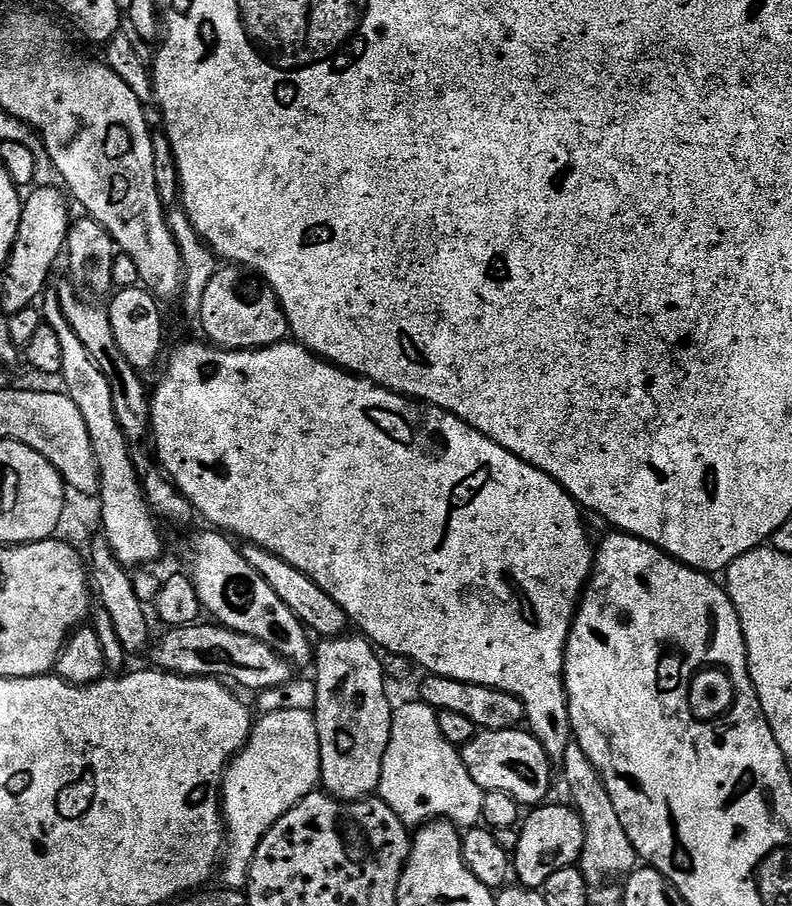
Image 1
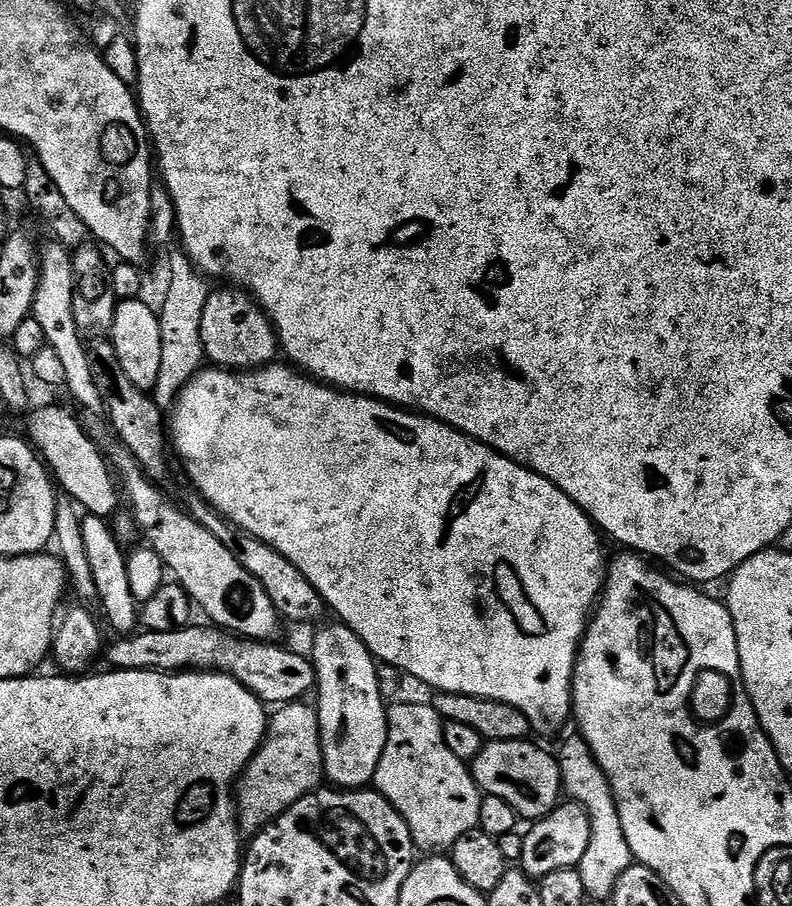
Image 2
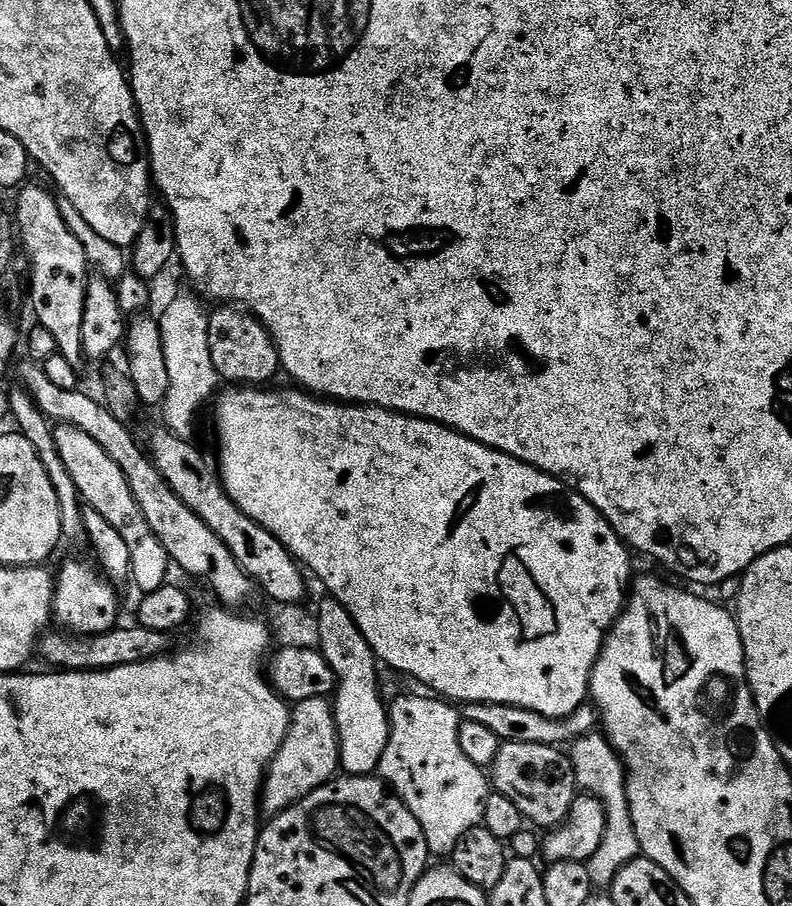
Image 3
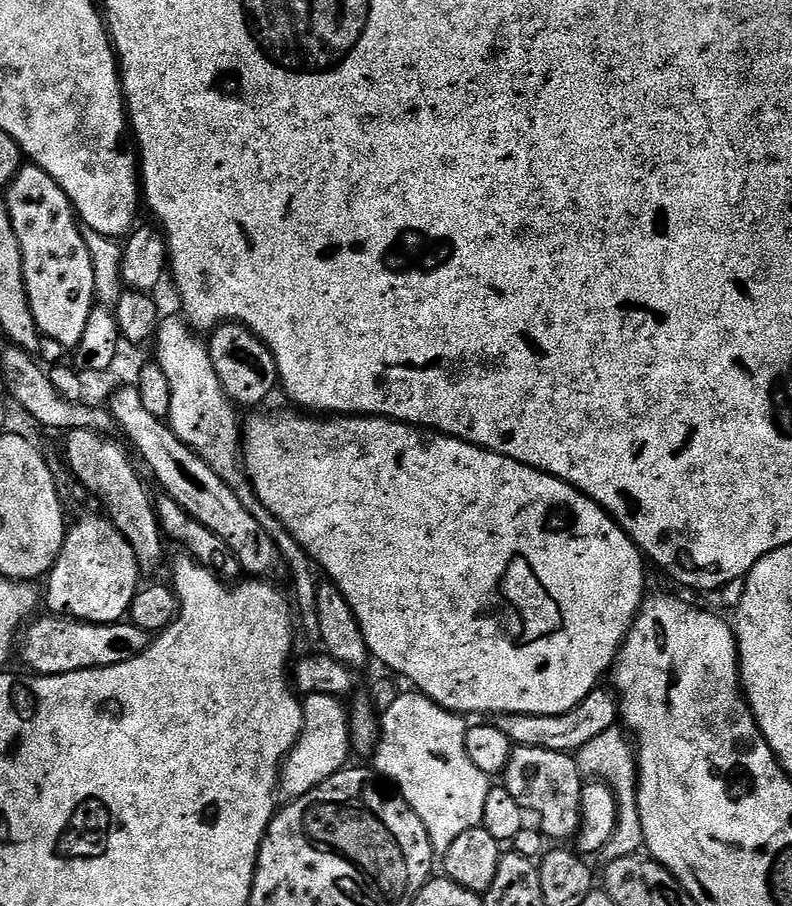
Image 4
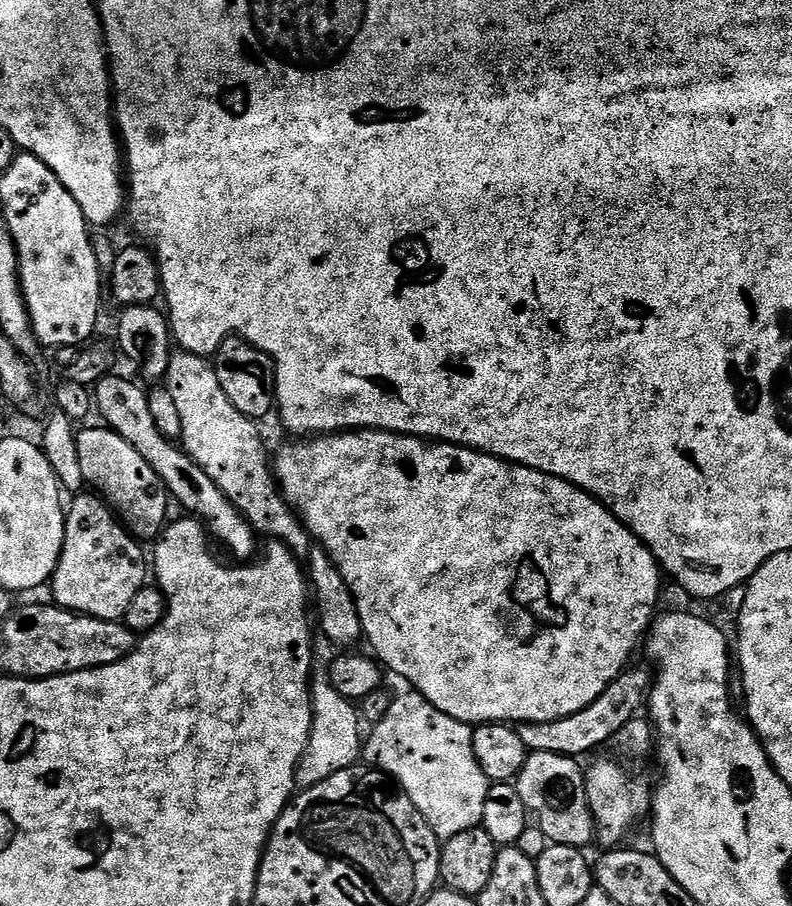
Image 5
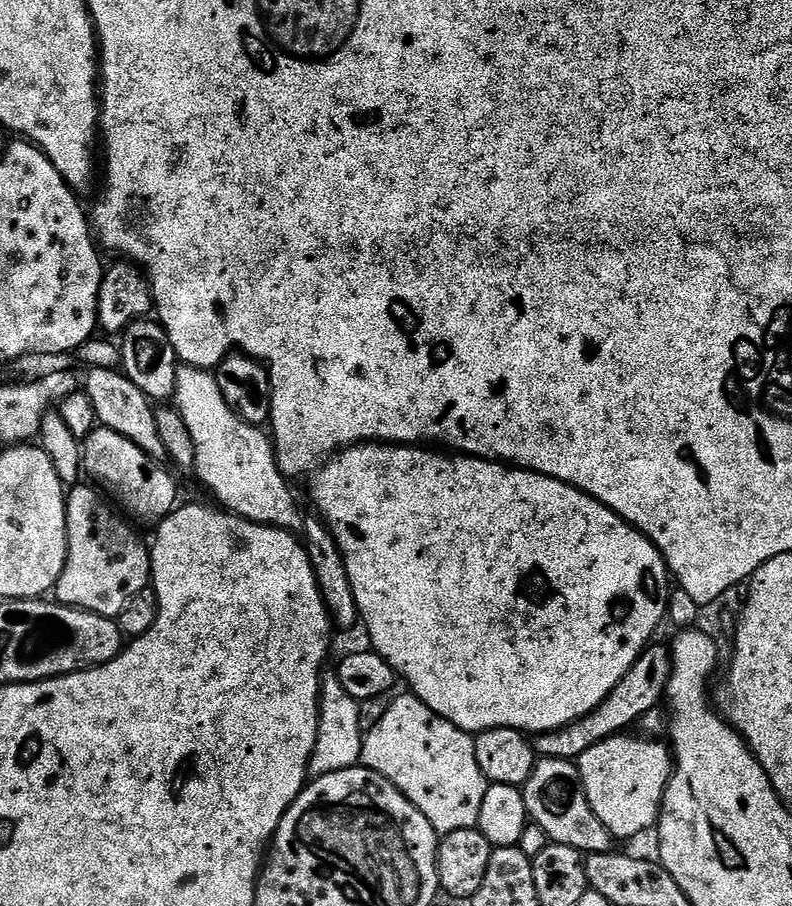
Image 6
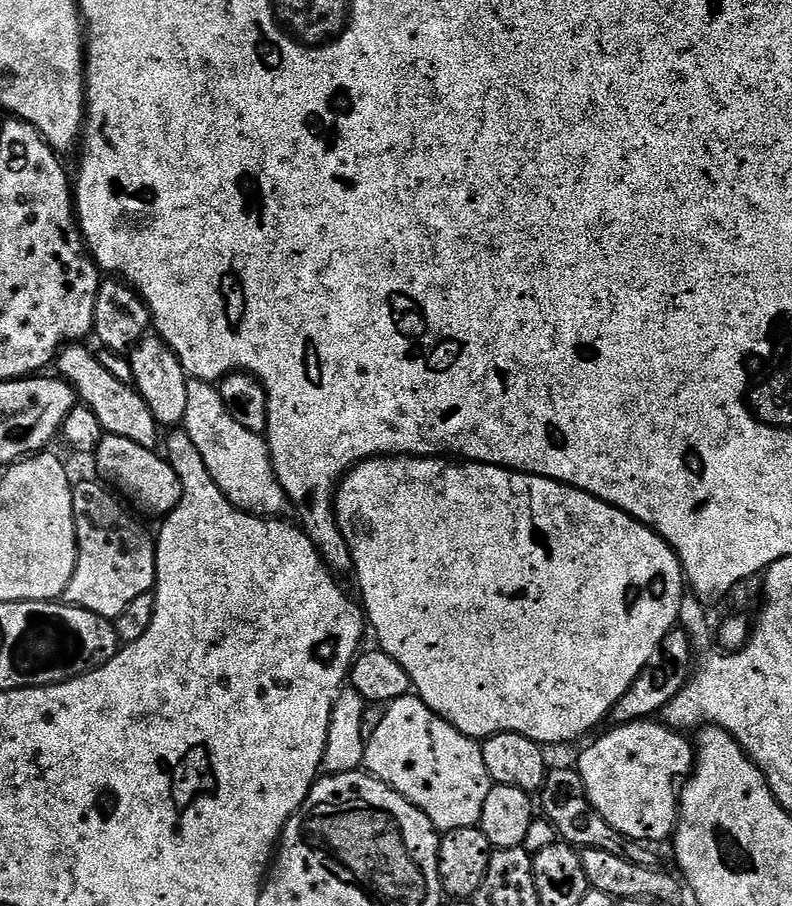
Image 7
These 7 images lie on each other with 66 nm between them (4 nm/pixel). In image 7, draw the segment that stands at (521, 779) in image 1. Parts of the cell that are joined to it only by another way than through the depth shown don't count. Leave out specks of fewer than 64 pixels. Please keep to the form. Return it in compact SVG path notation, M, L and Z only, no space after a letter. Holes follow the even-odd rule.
M555 768L549 771L544 779L544 785L538 793L538 812L543 819L548 820L556 830L561 841L581 849L597 848L606 850L606 854L614 854L618 858L629 860L632 856L640 856L641 845L637 841L629 840L627 836L618 834L601 818L588 801L584 783L579 771L572 768ZM540 799L540 800L539 800Z

